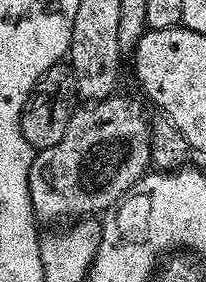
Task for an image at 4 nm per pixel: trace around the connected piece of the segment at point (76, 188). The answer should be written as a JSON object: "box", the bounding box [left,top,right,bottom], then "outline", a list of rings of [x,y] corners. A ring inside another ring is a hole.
{"box":[29,97,151,223],"outline":[[[119,97],[102,98],[100,102],[80,105],[59,143],[36,153],[29,172],[29,192],[31,207],[40,223],[74,219],[76,216],[99,216],[102,210],[110,211],[148,173],[151,166],[149,121],[129,99]]]}

